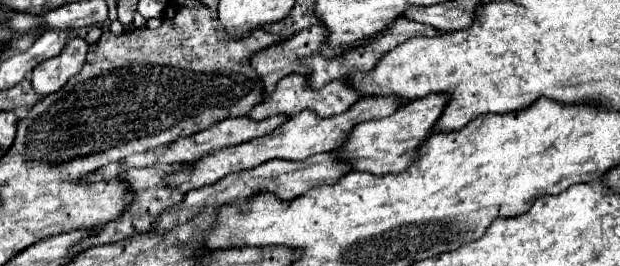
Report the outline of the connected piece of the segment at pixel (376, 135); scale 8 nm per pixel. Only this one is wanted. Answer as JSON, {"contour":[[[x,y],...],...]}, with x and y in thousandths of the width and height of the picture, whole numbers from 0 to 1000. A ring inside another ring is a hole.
{"contour":[[[692,353],[685,368],[647,398],[637,429],[624,444],[582,459],[579,474],[569,481],[553,556],[547,556],[550,594],[560,602],[569,624],[569,639],[598,647],[608,662],[650,647],[673,586],[676,549],[698,504],[702,459],[715,429],[721,383],[724,383],[724,353]]]}

